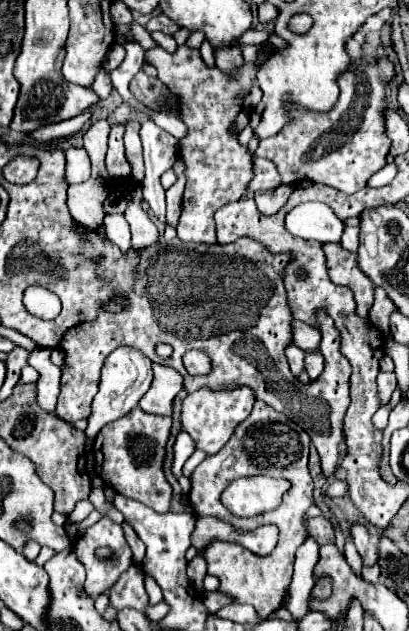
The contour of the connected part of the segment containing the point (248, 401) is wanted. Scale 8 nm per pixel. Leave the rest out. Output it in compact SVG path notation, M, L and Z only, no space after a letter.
M238 385L228 391L212 391L208 387L200 387L198 391L188 393L182 401L182 415L180 415L182 429L188 435L192 435L196 449L214 455L224 447L224 443L228 443L228 437L234 435L240 421L244 421L250 415L254 401L256 401L254 391L248 385Z

